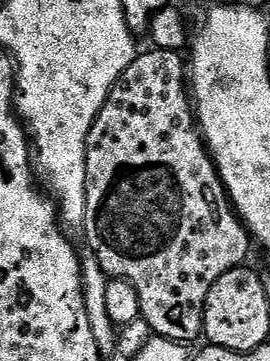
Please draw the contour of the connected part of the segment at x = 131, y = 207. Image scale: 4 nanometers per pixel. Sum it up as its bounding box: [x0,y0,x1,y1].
[81,48,252,342]

